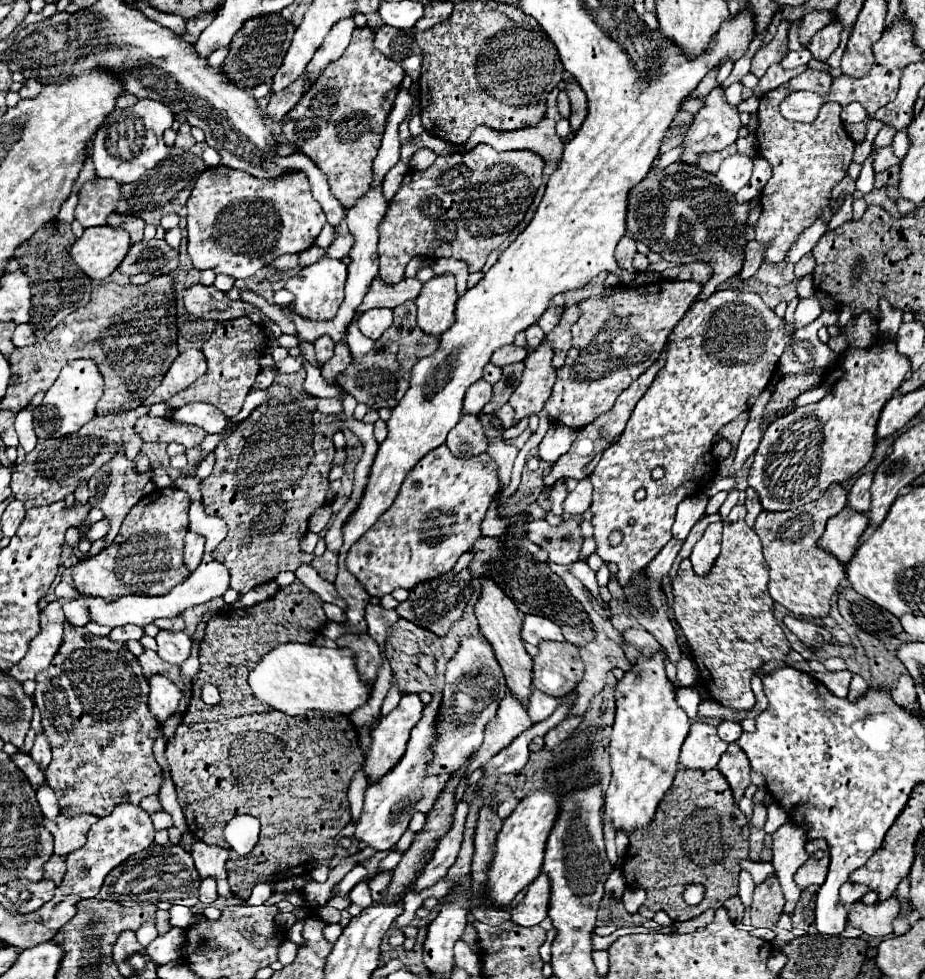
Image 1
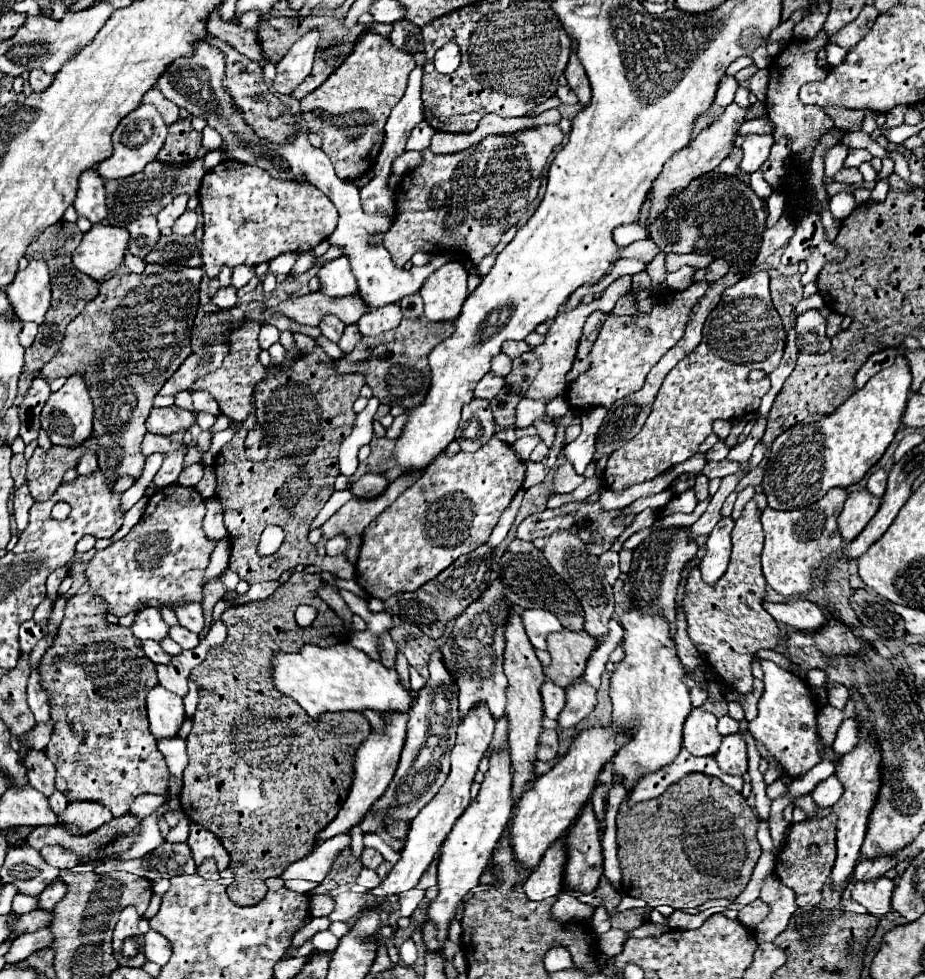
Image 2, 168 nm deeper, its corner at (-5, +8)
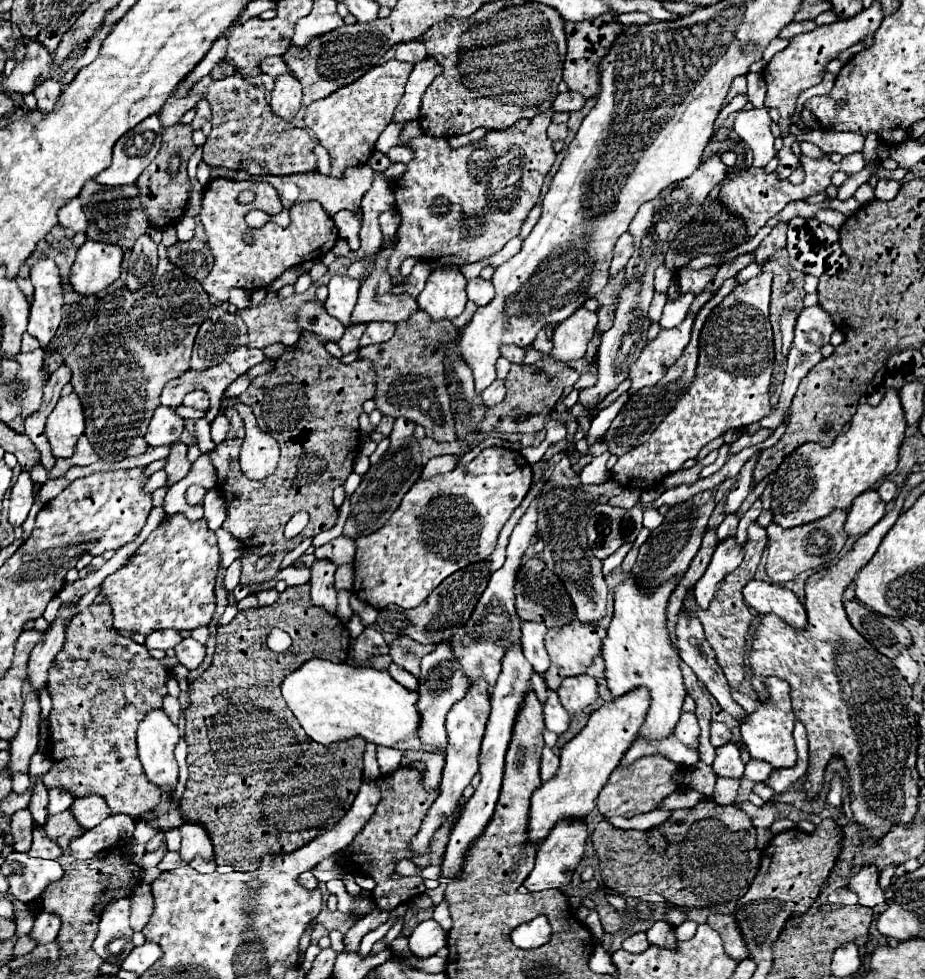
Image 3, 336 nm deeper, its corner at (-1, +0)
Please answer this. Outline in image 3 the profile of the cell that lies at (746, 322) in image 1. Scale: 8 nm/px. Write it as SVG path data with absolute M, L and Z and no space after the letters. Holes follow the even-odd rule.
M760 272L744 284L738 284L708 316L702 332L700 332L700 362L696 370L694 384L686 390L674 410L666 416L666 420L656 428L650 440L632 452L618 458L612 468L614 482L626 488L650 488L664 480L666 474L672 474L682 468L682 464L696 454L714 438L724 436L728 430L746 428L748 424L760 422L770 414L770 394L768 386L772 380L774 368L774 342L772 342L772 326L768 320L768 302L770 302L770 284L772 272Z

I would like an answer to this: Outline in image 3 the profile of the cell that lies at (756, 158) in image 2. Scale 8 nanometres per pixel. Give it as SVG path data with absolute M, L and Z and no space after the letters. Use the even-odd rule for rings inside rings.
M766 108L740 110L734 122L734 132L748 144L754 152L754 166L766 166L774 156L774 134L770 130L772 118Z

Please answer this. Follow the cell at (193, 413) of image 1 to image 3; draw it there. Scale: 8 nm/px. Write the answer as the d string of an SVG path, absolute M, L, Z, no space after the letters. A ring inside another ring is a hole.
M196 388L194 392L188 392L186 398L184 398L184 406L190 406L190 408L202 408L202 410L208 410L210 408L210 402L208 402L208 394L200 388Z

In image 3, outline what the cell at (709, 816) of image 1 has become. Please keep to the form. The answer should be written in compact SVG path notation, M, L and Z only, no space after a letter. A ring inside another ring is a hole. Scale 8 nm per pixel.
M704 800L690 810L674 810L660 826L660 832L668 840L668 852L662 854L646 844L648 832L618 830L602 820L592 832L592 842L600 860L604 886L628 898L658 892L670 904L688 910L734 902L750 888L758 872L760 852L756 850L752 820L738 806L720 806Z

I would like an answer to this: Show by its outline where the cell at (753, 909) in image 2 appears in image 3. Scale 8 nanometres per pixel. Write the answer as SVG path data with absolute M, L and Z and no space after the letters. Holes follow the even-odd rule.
M710 912L708 918L706 918L706 924L710 928L714 928L722 940L724 940L724 950L728 952L728 956L732 956L732 960L740 962L744 958L748 958L748 950L744 946L744 940L742 940L742 934L734 922L732 916L724 916L724 914L716 914L716 912Z

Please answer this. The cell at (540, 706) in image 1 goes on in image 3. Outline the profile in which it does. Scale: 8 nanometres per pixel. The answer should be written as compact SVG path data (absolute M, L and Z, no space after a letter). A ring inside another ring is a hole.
M548 690L548 700L544 704L544 722L546 722L546 728L556 734L566 732L570 726L570 716L560 704L558 694L554 690Z

